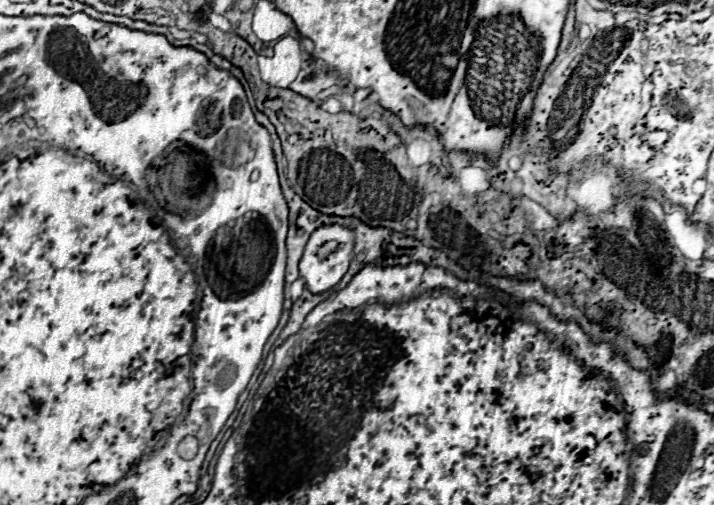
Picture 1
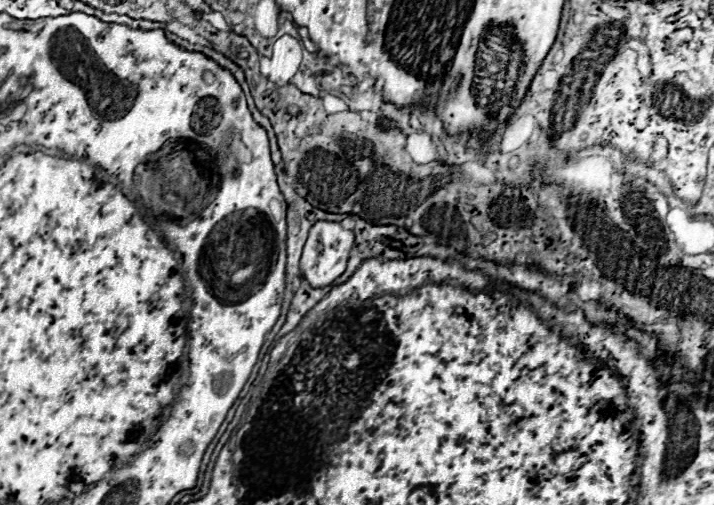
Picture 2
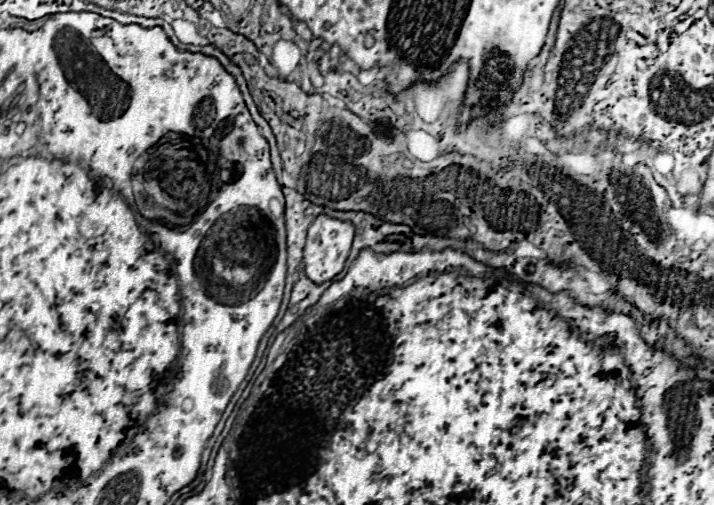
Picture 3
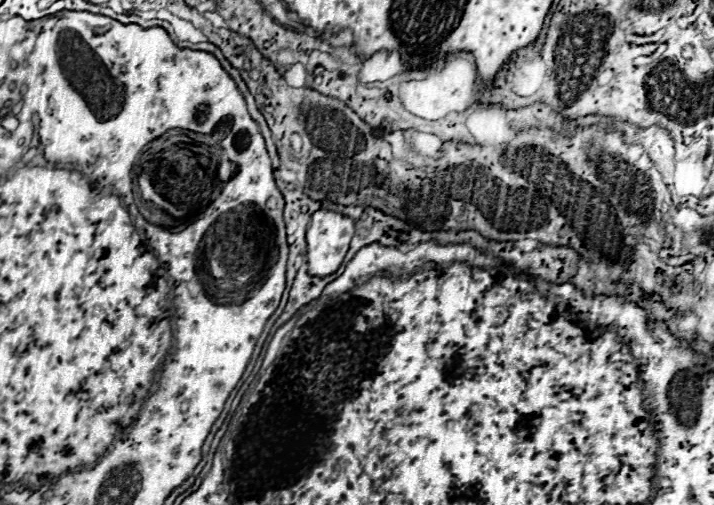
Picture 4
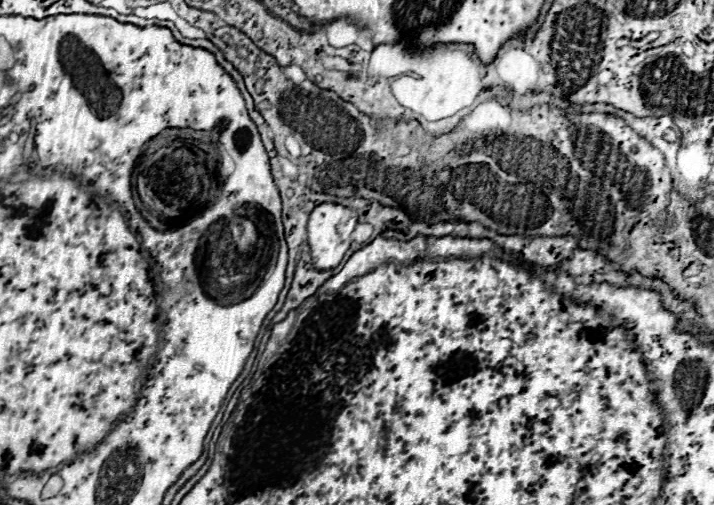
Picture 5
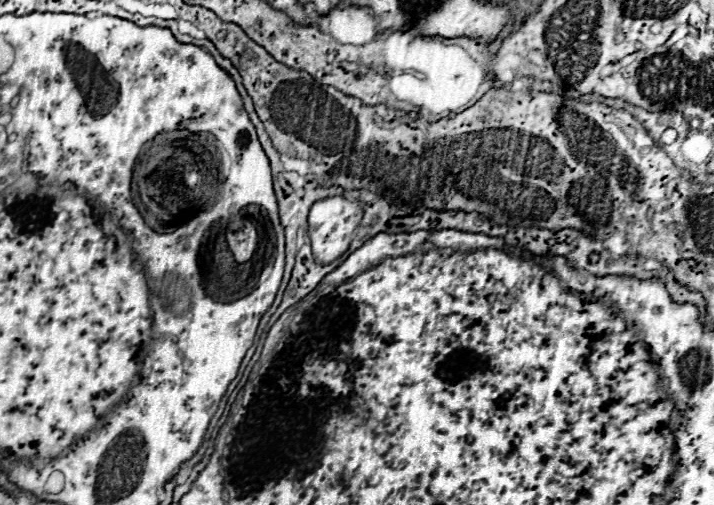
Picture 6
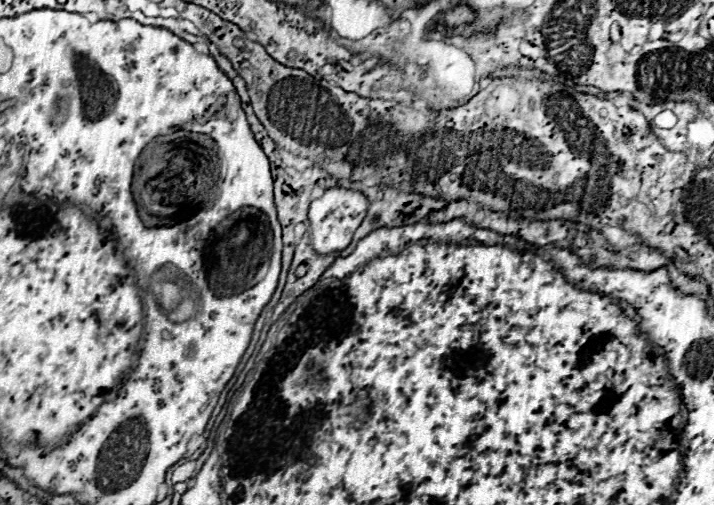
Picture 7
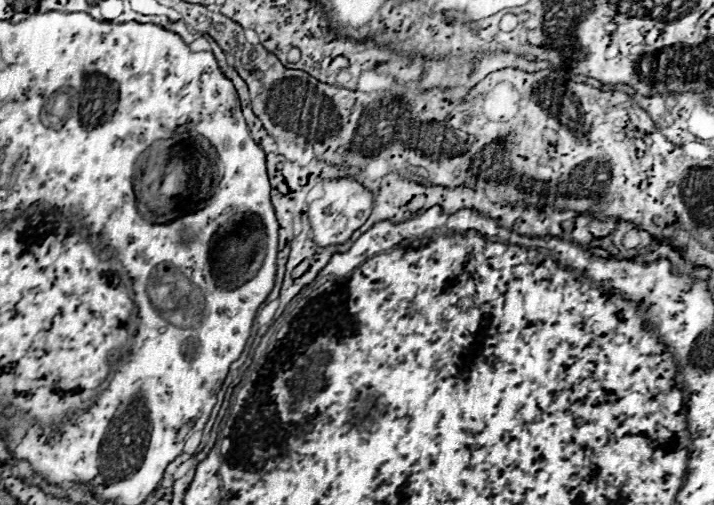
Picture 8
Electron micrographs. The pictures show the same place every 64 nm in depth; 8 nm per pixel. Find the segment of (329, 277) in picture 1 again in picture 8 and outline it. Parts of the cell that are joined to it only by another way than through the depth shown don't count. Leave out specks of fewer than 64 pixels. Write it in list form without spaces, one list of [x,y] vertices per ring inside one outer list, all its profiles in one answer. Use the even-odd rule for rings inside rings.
[[[346,176],[340,180],[326,180],[324,182],[324,196],[314,200],[308,210],[310,226],[312,226],[312,240],[320,244],[320,248],[326,246],[338,246],[350,240],[354,230],[358,230],[370,216],[374,196],[368,192],[362,184],[358,184],[354,178]]]

